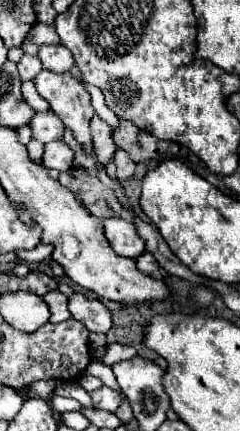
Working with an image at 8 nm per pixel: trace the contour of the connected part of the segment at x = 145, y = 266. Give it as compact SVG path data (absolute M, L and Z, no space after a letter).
M145 252L143 256L137 258L137 268L139 268L143 274L151 274L151 272L155 272L155 270L159 268L159 264L157 264L157 260L153 258L153 254Z

